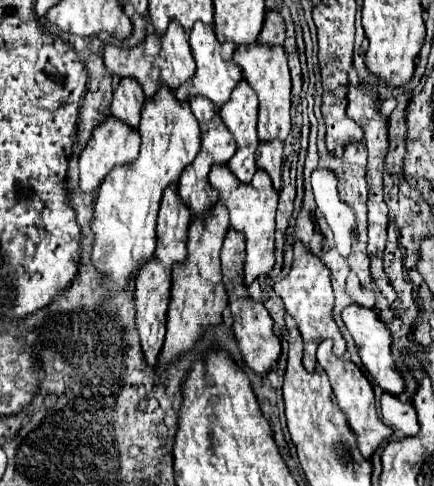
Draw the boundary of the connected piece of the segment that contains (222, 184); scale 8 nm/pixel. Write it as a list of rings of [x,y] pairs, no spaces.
[[[227,164],[219,166],[219,168],[211,168],[209,174],[209,184],[219,192],[219,202],[225,204],[225,208],[229,210],[229,218],[231,218],[231,228],[241,232],[245,236],[245,244],[247,244],[247,258],[245,258],[245,284],[249,286],[253,280],[257,280],[261,274],[269,272],[275,264],[275,240],[273,240],[273,232],[275,232],[275,210],[277,210],[277,192],[271,186],[271,178],[267,176],[267,172],[257,170],[251,184],[243,184],[239,182],[231,170],[227,168]]]

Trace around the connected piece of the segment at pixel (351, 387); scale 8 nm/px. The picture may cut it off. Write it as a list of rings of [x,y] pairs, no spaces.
[[[323,340],[319,344],[319,350],[317,350],[317,362],[323,366],[323,370],[327,372],[329,380],[331,380],[331,386],[333,386],[333,394],[335,394],[335,400],[339,404],[339,408],[343,410],[343,414],[347,416],[347,424],[349,428],[355,432],[357,436],[357,446],[359,446],[359,452],[365,460],[371,458],[371,454],[377,450],[377,446],[389,438],[393,434],[393,430],[379,418],[377,414],[377,408],[375,408],[375,396],[373,396],[373,386],[369,384],[369,380],[365,378],[363,372],[357,372],[357,366],[353,368],[353,362],[351,360],[345,360],[345,358],[337,358],[333,352],[331,352],[331,340]]]

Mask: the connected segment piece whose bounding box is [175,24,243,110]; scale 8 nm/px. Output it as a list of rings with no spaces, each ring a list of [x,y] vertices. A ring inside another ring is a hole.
[[[195,24],[195,28],[191,28],[189,46],[191,46],[193,58],[197,62],[197,72],[195,72],[191,82],[183,84],[183,88],[179,88],[179,92],[175,92],[175,98],[179,102],[189,102],[189,98],[193,98],[193,96],[205,96],[219,110],[231,98],[231,92],[235,90],[235,86],[243,80],[241,68],[233,62],[233,50],[235,48],[231,48],[231,44],[219,44],[215,40],[213,26],[207,28],[205,24]]]

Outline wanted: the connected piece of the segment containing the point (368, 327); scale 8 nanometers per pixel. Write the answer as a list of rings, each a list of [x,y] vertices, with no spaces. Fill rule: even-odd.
[[[351,304],[343,310],[341,318],[345,320],[345,326],[349,330],[349,334],[353,336],[355,344],[357,344],[357,350],[359,350],[359,356],[365,364],[365,368],[371,372],[373,380],[385,390],[385,392],[391,392],[391,394],[401,394],[405,390],[405,384],[403,384],[403,376],[401,372],[395,368],[393,360],[391,360],[391,334],[389,330],[385,328],[385,324],[375,316],[375,312],[371,308],[363,308],[363,306],[357,306],[357,304]]]

